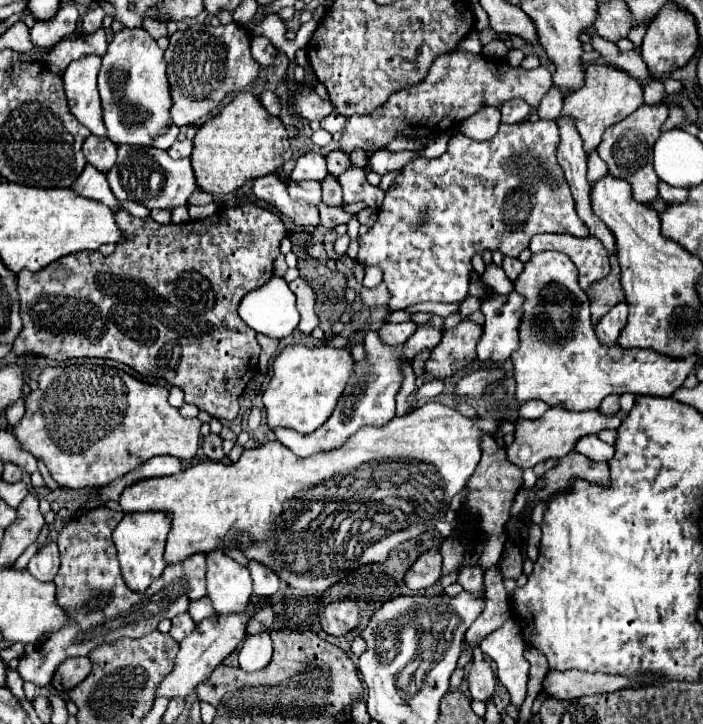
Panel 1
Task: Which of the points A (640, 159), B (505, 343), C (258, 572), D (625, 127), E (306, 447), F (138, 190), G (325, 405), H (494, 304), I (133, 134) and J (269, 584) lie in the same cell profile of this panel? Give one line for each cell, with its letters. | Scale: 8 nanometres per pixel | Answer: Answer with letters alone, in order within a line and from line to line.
A D
B H
C J
E
F
G
I

